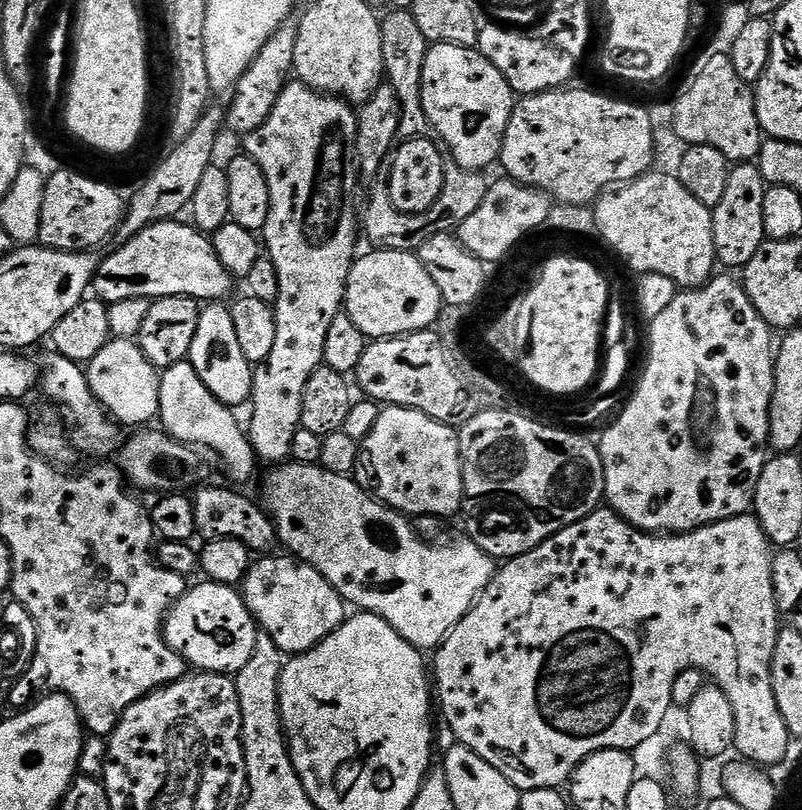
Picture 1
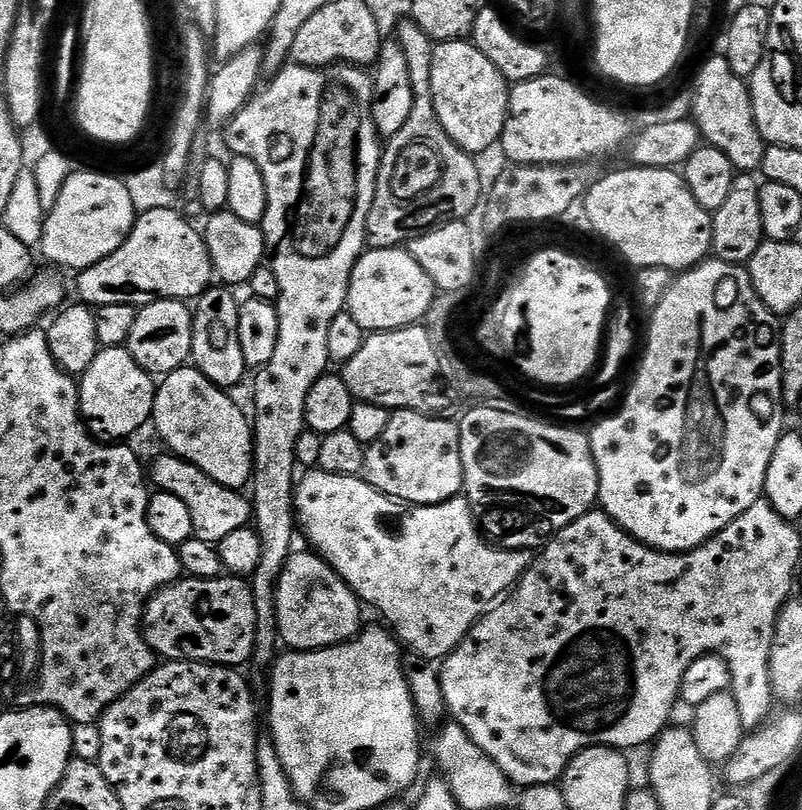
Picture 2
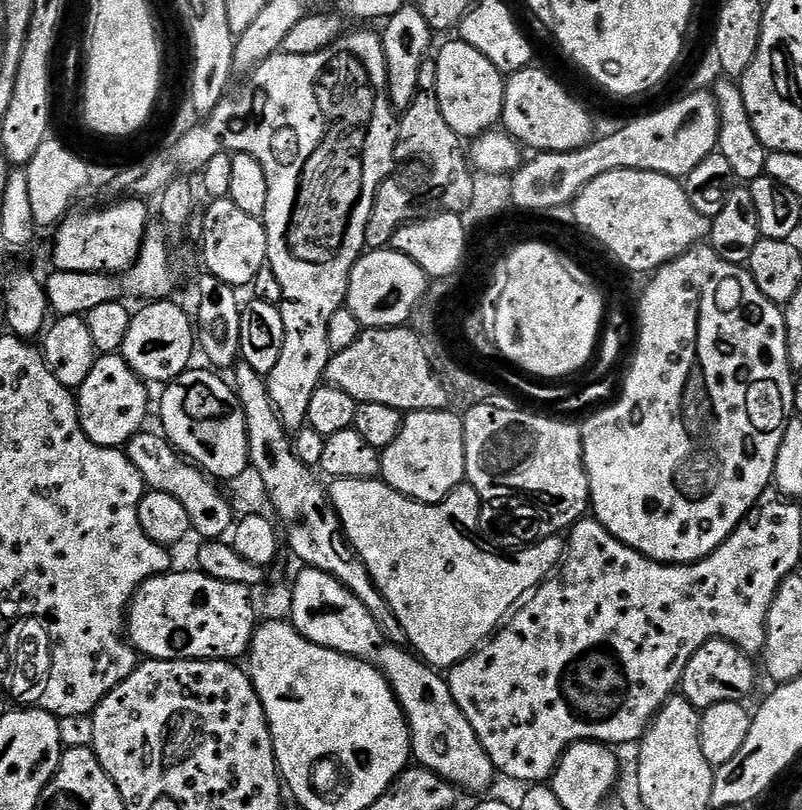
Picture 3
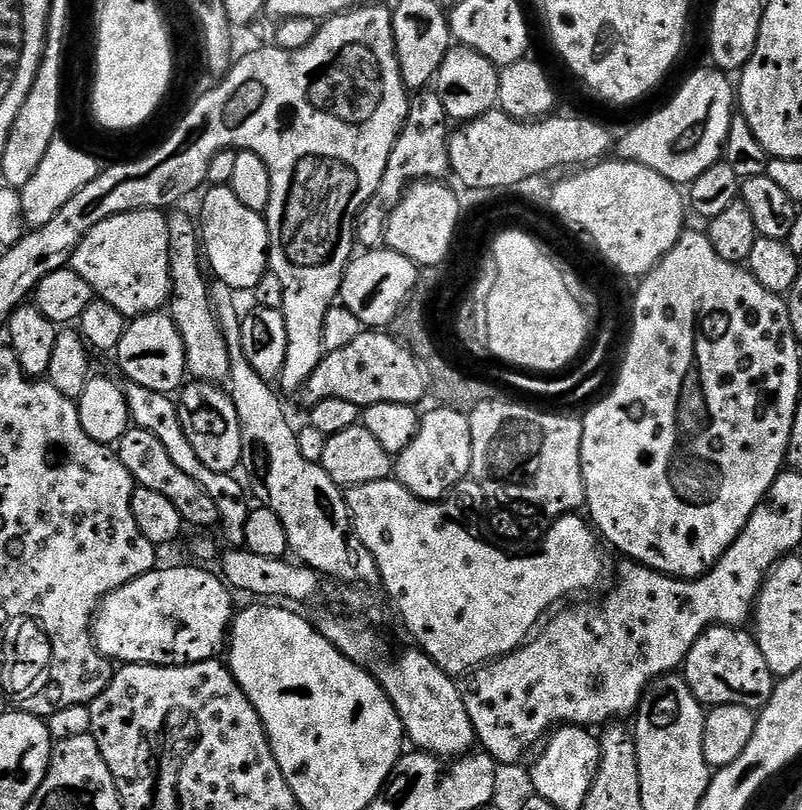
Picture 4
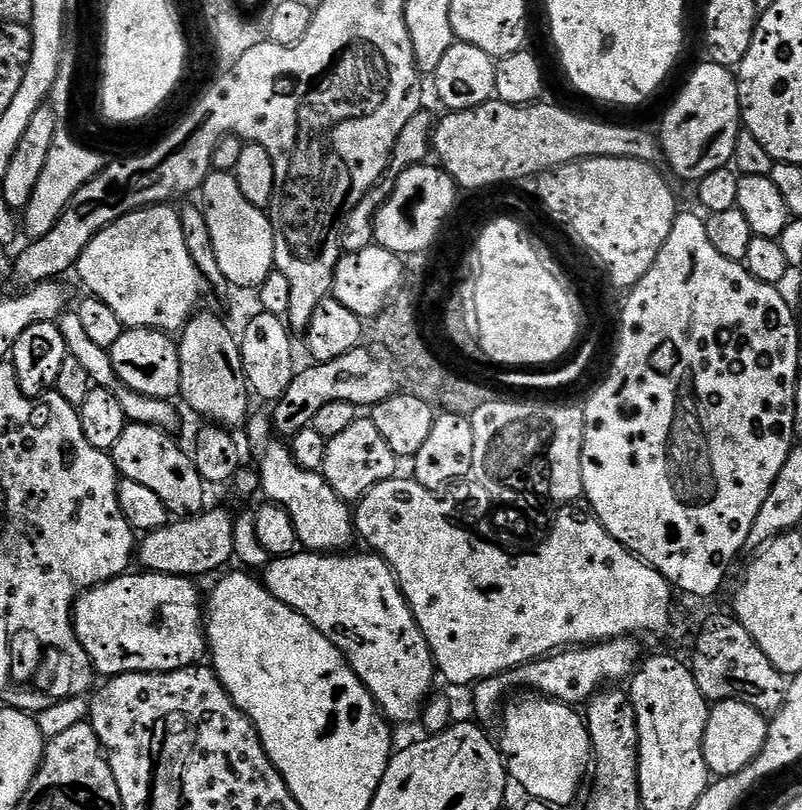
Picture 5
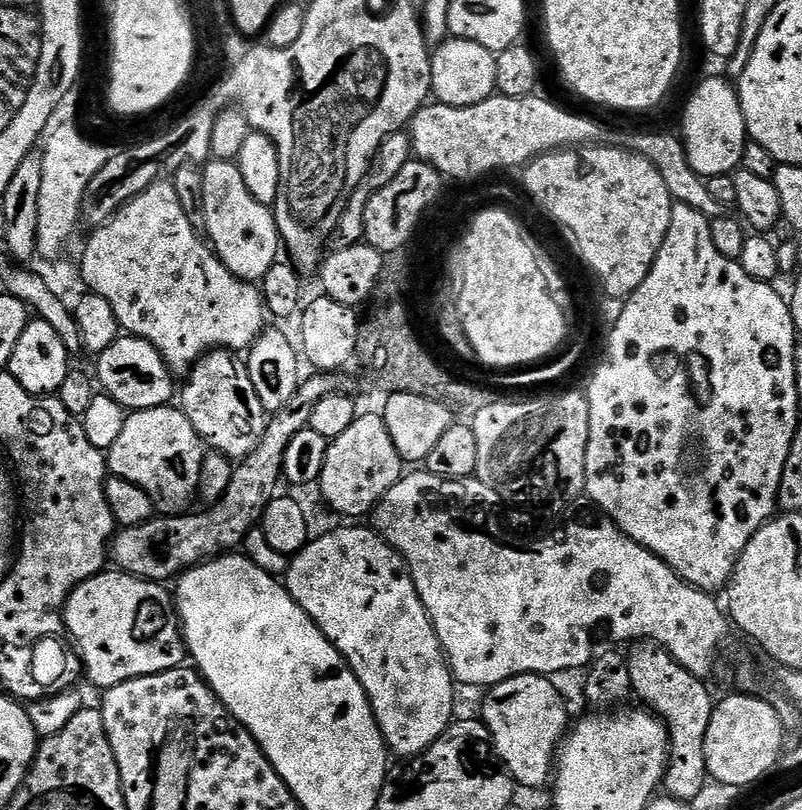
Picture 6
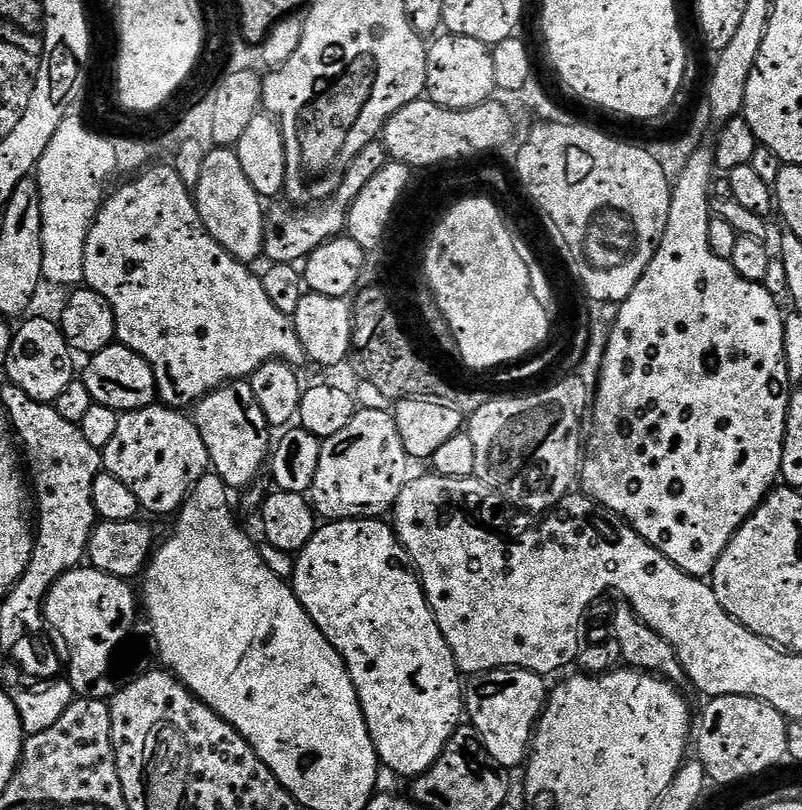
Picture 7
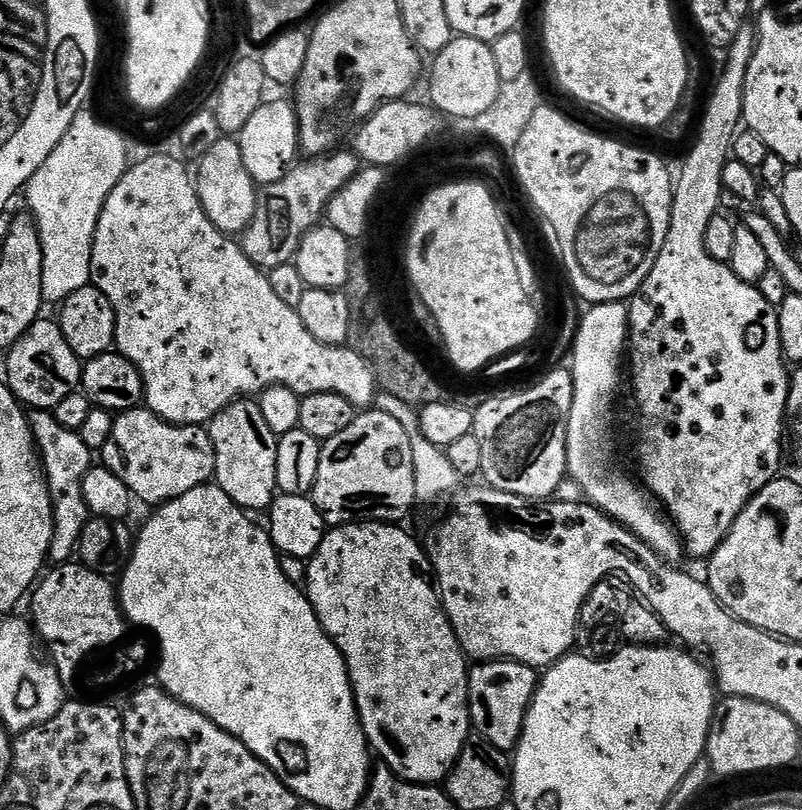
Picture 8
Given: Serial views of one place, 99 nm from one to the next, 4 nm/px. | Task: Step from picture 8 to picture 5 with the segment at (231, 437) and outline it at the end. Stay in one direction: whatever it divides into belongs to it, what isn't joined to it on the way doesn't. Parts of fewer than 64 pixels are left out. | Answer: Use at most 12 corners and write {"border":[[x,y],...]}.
{"border":[[197,310],[178,333],[180,395],[236,430],[250,389],[223,315]]}

